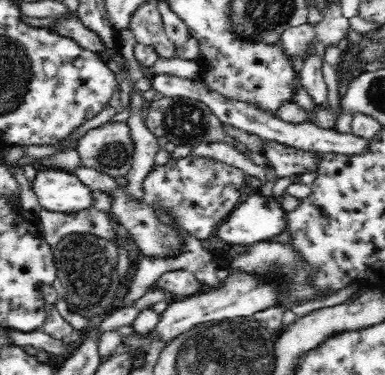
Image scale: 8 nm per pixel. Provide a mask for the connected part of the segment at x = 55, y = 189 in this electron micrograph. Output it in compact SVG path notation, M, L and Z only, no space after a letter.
M38 168L37 178L31 186L38 197L39 204L50 211L76 213L90 209L94 205L92 188L66 170Z

